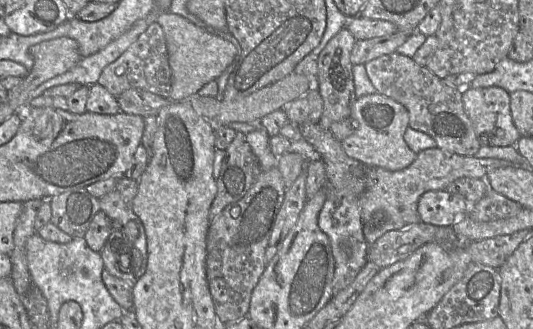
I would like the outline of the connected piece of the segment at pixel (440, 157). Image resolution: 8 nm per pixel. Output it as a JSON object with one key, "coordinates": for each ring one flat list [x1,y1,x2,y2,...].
{"coordinates":[[434,147,420,151,411,165,399,171,366,167,367,187,360,196,340,193,326,184,327,198,318,216,318,226,328,236,335,260,333,296,354,281,369,261,372,245,382,235,421,222,417,206,425,192,445,190,459,178,485,179,489,172,509,165,514,164,495,158,458,155]]}

